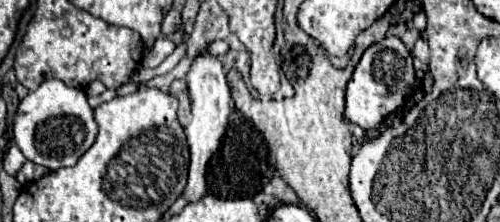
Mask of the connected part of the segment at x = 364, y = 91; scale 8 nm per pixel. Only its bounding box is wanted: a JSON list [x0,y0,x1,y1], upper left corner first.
[345,37,415,129]

